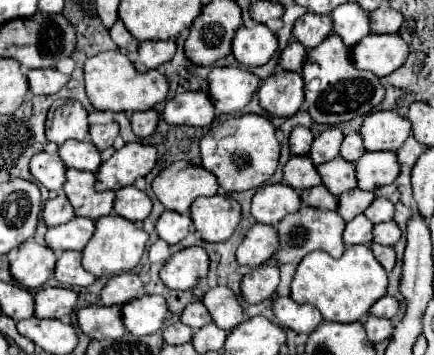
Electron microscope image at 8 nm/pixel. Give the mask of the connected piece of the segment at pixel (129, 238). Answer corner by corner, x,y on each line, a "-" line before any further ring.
108,214
108,216
96,220
96,232
82,252
84,254
82,264
88,272
112,272
110,276
128,272
140,262
146,240
148,240
148,234
142,228
138,228
134,222
128,222
126,218
116,216
116,214
112,214
112,216

